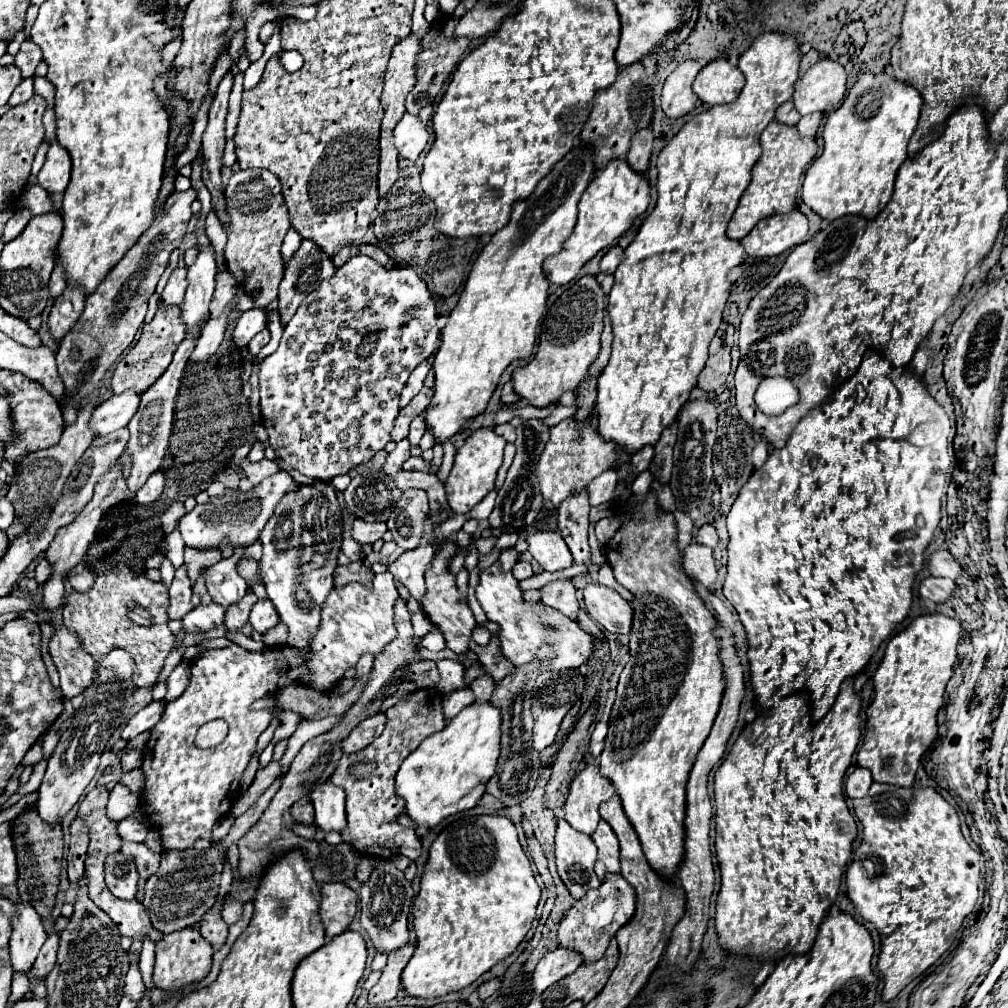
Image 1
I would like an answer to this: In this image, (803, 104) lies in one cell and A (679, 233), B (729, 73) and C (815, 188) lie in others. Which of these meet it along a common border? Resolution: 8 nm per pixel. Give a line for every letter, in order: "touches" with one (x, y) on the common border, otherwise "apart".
A: touches (793, 88)
B: apart
C: touches (841, 102)

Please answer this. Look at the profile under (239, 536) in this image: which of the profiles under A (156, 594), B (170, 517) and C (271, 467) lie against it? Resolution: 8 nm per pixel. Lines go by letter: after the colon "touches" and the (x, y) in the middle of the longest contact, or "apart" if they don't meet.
A: apart
B: touches (180, 518)
C: touches (267, 477)

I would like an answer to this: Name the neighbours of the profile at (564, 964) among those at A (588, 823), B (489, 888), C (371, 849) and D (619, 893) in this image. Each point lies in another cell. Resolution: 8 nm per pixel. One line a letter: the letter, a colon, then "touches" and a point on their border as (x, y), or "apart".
A: apart
B: apart
C: apart
D: touches (573, 949)

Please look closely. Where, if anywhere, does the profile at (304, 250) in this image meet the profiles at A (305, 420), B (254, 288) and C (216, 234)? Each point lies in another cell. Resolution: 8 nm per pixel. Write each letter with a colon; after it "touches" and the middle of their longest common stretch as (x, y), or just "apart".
A: touches (306, 297)
B: touches (280, 281)
C: apart

